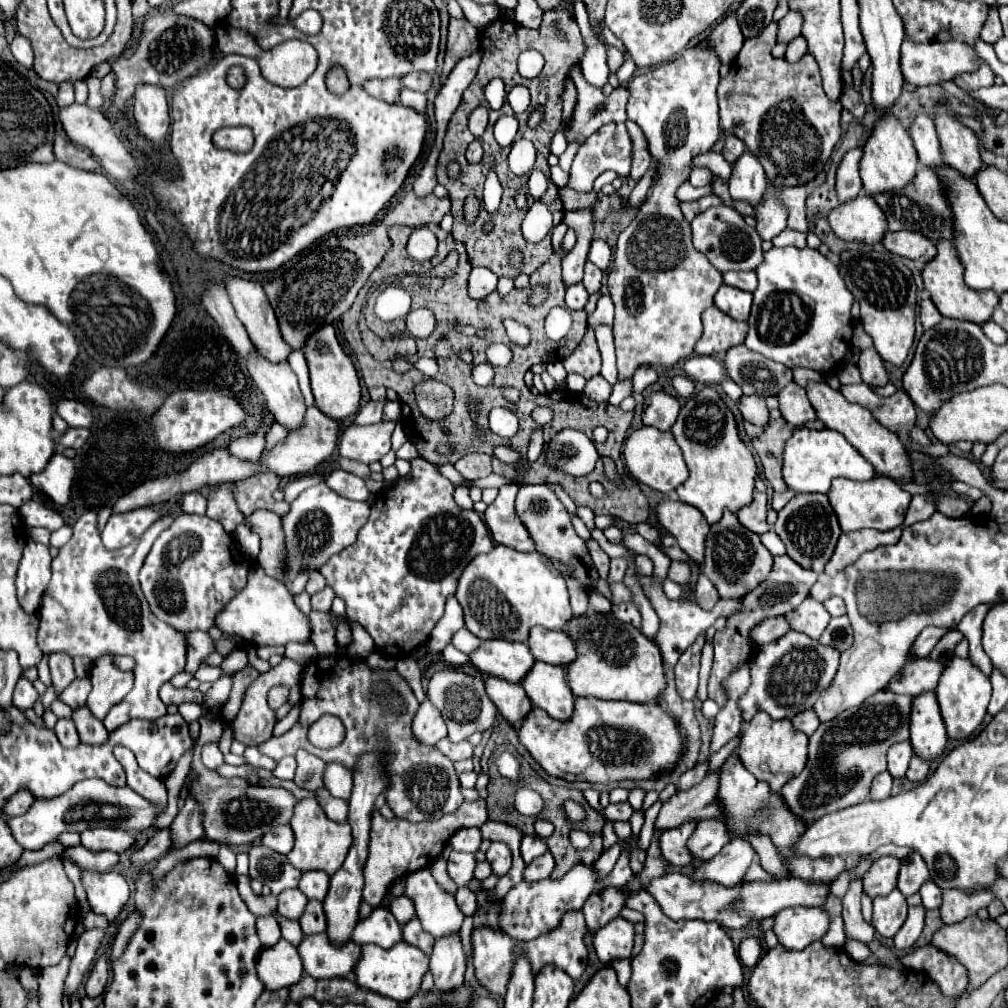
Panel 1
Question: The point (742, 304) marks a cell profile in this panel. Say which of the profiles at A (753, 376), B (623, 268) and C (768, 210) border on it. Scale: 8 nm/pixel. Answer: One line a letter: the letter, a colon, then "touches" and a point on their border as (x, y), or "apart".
A: apart
B: touches (715, 294)
C: apart

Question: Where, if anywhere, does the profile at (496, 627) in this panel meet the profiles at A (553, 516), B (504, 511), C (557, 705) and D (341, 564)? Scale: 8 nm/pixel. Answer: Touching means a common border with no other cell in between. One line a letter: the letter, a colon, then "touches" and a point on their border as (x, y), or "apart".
A: touches (543, 554)
B: touches (514, 548)
C: apart
D: touches (467, 565)

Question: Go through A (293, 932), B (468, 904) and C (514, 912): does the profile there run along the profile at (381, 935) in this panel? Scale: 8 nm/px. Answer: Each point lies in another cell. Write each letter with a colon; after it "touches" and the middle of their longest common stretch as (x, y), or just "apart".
A: apart
B: apart
C: apart

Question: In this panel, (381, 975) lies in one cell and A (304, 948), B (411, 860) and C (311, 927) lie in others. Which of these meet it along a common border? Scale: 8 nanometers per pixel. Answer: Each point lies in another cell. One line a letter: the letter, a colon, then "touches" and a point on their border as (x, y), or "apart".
A: touches (356, 961)
B: apart
C: apart

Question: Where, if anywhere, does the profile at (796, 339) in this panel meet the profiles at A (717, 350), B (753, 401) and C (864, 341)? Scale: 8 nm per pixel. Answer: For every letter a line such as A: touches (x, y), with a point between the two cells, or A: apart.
A: touches (747, 332)
B: apart
C: touches (851, 333)

